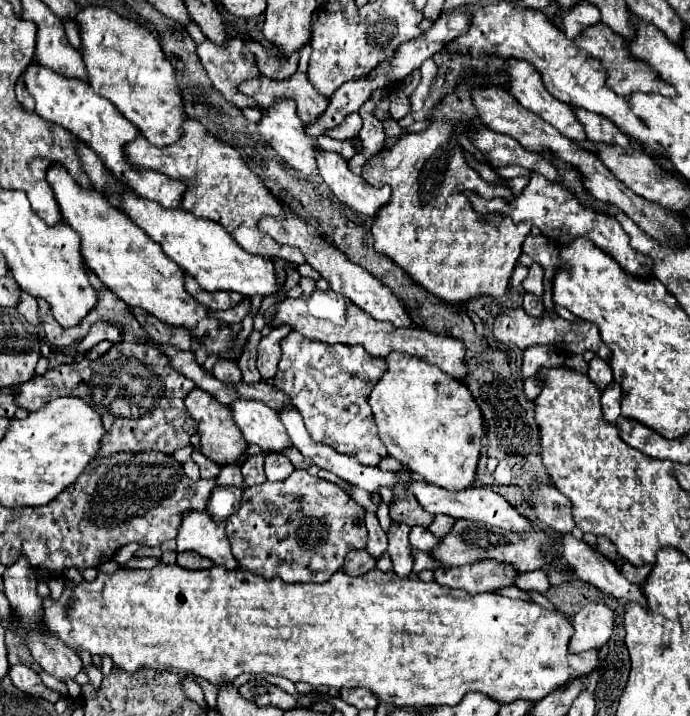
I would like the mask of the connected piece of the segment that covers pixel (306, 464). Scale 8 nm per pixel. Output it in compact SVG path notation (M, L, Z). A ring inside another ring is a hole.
M294 446L292 448L286 448L286 450L282 450L282 454L284 456L288 456L290 458L290 462L296 466L296 468L304 468L304 470L308 470L308 468L312 468L312 464L310 464L310 460L308 458L304 458Z

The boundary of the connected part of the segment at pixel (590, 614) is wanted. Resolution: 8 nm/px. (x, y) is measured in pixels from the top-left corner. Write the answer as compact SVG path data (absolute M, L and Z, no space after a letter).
M590 602L574 616L572 626L574 626L574 636L568 646L572 654L598 650L612 636L614 612L606 604Z

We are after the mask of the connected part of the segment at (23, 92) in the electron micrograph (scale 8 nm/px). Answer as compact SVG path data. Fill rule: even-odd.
M20 80L15 85L15 93L17 100L20 102L24 109L28 111L34 111L35 101L28 93L24 83Z

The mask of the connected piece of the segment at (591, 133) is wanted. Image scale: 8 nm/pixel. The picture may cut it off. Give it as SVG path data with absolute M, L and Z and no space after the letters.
M570 104L570 108L572 108L574 116L578 118L578 122L584 126L588 140L618 144L618 146L624 146L624 148L630 146L628 136L624 132L620 132L618 126L612 124L612 120L608 120L604 116L598 116L596 112L588 112L588 110L580 108L580 106Z

